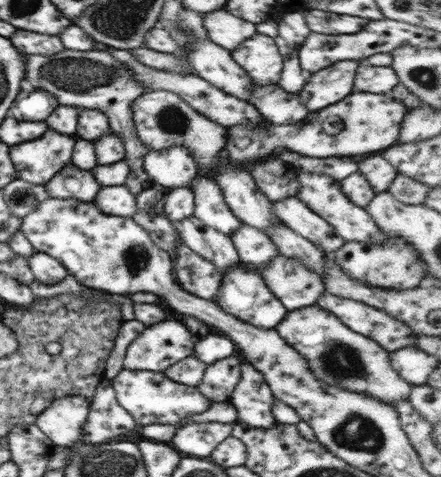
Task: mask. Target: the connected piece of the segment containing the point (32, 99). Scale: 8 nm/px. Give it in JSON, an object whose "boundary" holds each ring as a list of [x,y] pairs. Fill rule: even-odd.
{"boundary":[[[34,89],[32,92],[21,90],[7,114],[8,117],[19,121],[45,121],[58,105],[56,97],[45,90]]]}

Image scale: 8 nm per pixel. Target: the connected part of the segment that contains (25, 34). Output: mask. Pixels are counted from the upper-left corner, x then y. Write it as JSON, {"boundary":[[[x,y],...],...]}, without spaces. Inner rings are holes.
{"boundary":[[[16,29],[9,38],[20,53],[51,55],[60,54],[66,49],[59,35]]]}

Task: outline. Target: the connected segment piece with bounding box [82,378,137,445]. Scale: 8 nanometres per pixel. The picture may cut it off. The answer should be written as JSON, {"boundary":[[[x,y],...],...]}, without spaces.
{"boundary":[[[108,378],[96,386],[96,394],[90,403],[90,412],[84,424],[84,442],[108,443],[108,440],[122,440],[126,432],[134,432],[136,422],[117,401],[117,394]]]}

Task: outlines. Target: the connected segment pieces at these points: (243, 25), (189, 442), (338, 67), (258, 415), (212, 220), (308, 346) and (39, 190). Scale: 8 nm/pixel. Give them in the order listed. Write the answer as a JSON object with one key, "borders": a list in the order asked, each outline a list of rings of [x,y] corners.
{"borders":[[[[215,10],[204,14],[204,28],[214,43],[232,52],[240,43],[256,34],[256,25],[236,18],[230,11]]],[[[214,422],[186,424],[176,430],[172,444],[178,452],[206,458],[224,438],[230,436],[232,426],[233,424],[214,424]]],[[[356,59],[342,60],[340,64],[334,63],[324,70],[318,70],[316,74],[308,73],[308,82],[297,92],[300,101],[310,110],[320,110],[352,94],[354,74],[359,65]]],[[[244,359],[240,363],[240,372],[240,381],[230,397],[230,402],[238,409],[236,422],[253,428],[271,428],[276,424],[272,414],[272,389],[262,373]]],[[[197,175],[189,185],[195,196],[195,212],[199,220],[228,236],[241,226],[240,220],[229,210],[220,186],[212,179]]],[[[317,304],[288,311],[275,329],[286,343],[292,345],[308,361],[312,373],[328,385],[342,386],[342,389],[350,389],[355,393],[366,393],[394,406],[402,399],[409,399],[411,385],[392,368],[389,352],[374,339],[354,332],[337,316]]],[[[18,179],[2,190],[2,196],[9,210],[20,219],[33,212],[38,207],[38,204],[44,203],[44,200],[51,197],[46,186],[29,184]]]]}

